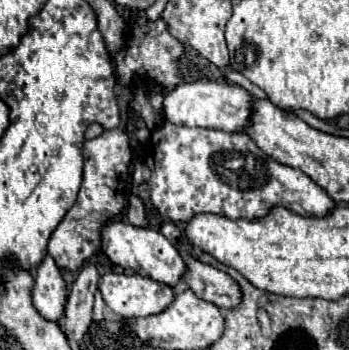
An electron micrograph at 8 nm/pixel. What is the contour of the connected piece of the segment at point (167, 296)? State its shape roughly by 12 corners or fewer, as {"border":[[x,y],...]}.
{"border":[[109,272],[99,290],[123,318],[169,308],[175,294],[151,278]]}

